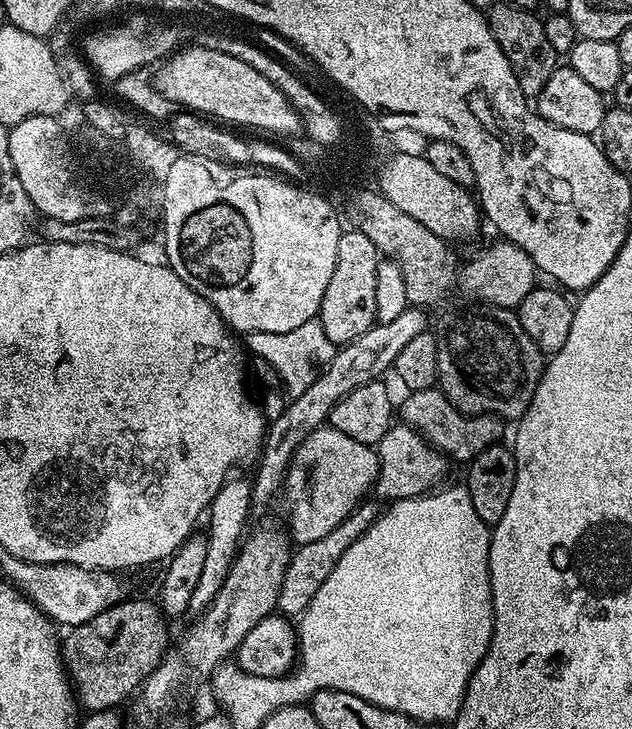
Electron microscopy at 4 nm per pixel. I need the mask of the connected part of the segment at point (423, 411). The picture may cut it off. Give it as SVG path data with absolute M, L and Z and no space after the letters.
M433 386L426 390L408 392L405 397L403 423L415 428L433 448L437 448L439 452L444 453L445 457L453 461L456 459L470 462L491 444L501 443L500 427L502 424L497 417L467 416L464 412L459 412L444 397L439 387Z

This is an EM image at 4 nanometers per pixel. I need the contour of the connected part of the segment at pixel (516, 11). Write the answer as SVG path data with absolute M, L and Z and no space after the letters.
M493 2L486 10L488 25L498 42L502 46L502 54L506 54L506 62L510 62L510 70L514 70L514 78L518 78L518 86L522 94L534 98L550 82L550 74L558 66L556 48L548 37L542 21L532 10L516 8L511 2Z

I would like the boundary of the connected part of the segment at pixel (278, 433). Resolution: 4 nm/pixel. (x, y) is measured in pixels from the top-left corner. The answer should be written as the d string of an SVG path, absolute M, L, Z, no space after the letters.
M409 305L404 310L404 312L402 312L399 315L399 317L397 317L397 319L395 319L392 322L389 322L389 324L377 324L376 323L372 326L372 328L370 330L366 331L366 333L359 335L358 338L351 340L351 342L349 342L348 344L345 344L342 347L339 347L334 353L333 360L331 362L329 362L329 364L327 366L324 367L322 372L319 374L318 378L316 380L314 380L314 382L312 382L312 384L310 384L310 386L308 386L308 388L306 388L306 391L304 391L304 393L300 394L300 396L298 396L296 398L291 399L285 405L284 410L279 418L276 418L276 420L274 420L273 422L271 422L267 425L266 431L265 431L265 437L262 441L261 451L260 451L258 459L257 459L257 462L259 461L258 462L258 470L256 472L256 476L253 475L253 478L252 478L253 485L252 485L252 490L251 490L251 517L256 518L258 516L262 516L269 510L269 508L270 508L269 503L275 498L275 496L277 499L277 496L281 493L281 490L283 489L285 474L288 470L289 462L292 461L293 454L296 452L298 446L302 443L302 441L305 440L305 438L308 436L308 434L310 432L312 432L314 429L316 429L318 427L321 427L327 421L329 414L333 410L333 406L336 405L337 402L339 402L342 399L342 397L344 397L346 394L348 394L350 392L350 390L357 389L358 386L369 384L371 381L374 381L376 379L381 379L385 375L384 372L387 369L389 371L395 365L399 351L401 351L403 349L403 347L405 347L407 345L407 343L409 343L411 341L411 339L413 339L415 337L415 335L420 334L420 333L424 333L429 329L430 325L428 325L428 316L425 312L427 312L427 311L423 307L420 307L417 305Z

